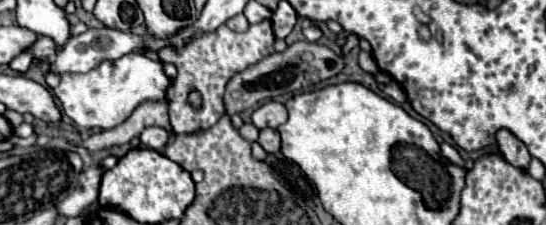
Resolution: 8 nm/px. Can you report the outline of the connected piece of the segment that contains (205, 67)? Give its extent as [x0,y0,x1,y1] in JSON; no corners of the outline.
[158,21,274,135]

